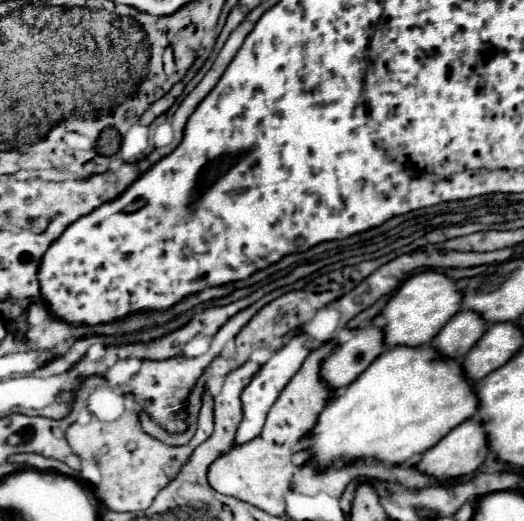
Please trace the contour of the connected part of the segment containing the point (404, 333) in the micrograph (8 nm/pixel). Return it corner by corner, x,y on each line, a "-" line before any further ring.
423,271
417,275
411,275
399,291
393,295
393,299
385,305
381,311
387,329
387,345
427,345
435,339
435,333
447,325
447,321
459,313
463,303
463,293
459,293
457,281
447,277
445,273
437,271

